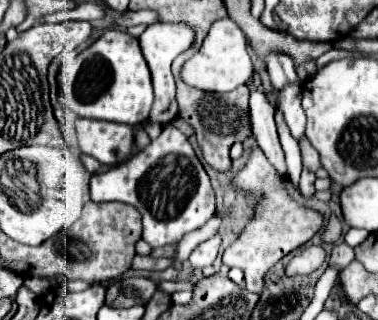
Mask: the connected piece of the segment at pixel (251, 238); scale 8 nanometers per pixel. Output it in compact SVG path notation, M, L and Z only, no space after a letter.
M253 149L249 163L237 173L235 185L249 195L261 197L263 201L257 205L257 215L241 233L241 237L225 249L223 263L229 267L239 267L245 273L245 287L253 293L261 293L265 273L279 259L305 245L323 227L323 219L317 211L301 207L287 195L283 187L283 177L273 169L273 165L267 161L261 149Z

